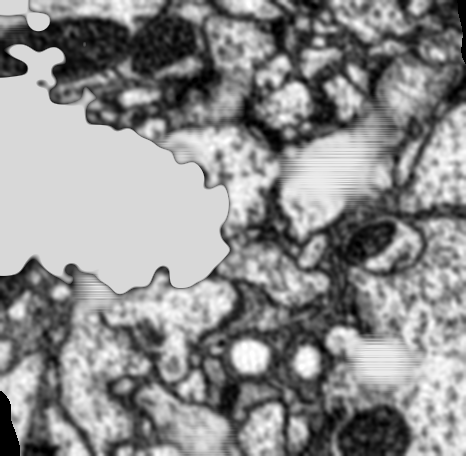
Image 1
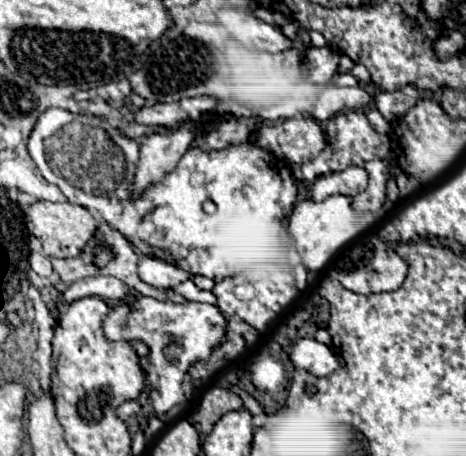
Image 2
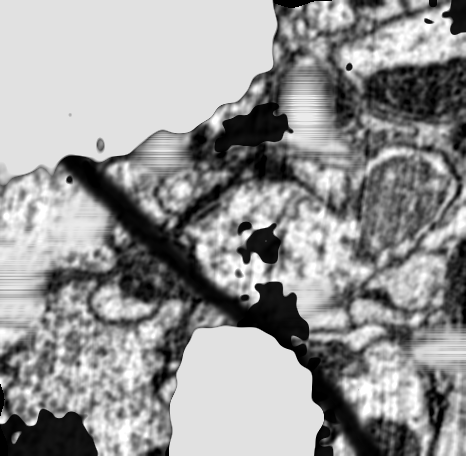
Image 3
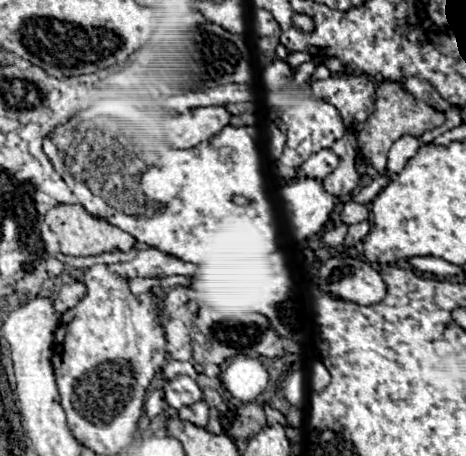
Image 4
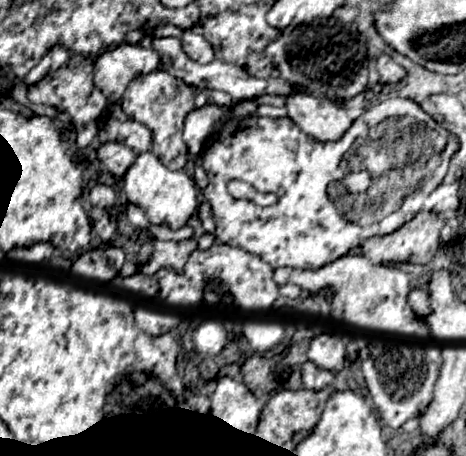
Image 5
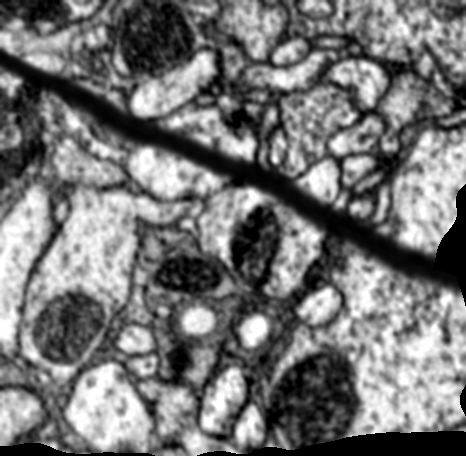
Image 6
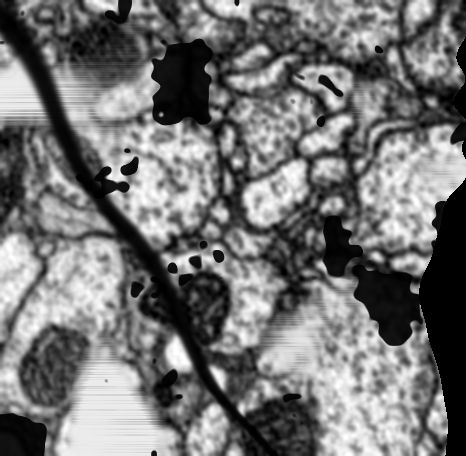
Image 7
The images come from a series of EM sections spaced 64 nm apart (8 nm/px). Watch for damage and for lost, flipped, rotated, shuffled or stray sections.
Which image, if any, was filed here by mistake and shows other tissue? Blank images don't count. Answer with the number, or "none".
none

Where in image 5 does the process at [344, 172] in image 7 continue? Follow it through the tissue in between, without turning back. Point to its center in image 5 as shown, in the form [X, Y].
[113, 158]

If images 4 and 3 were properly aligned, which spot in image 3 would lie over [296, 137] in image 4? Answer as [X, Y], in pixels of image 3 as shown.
[146, 195]

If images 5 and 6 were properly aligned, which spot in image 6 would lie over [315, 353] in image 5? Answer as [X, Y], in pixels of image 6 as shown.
[149, 337]

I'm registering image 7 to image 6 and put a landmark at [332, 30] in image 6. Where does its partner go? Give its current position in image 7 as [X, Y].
[291, 35]

